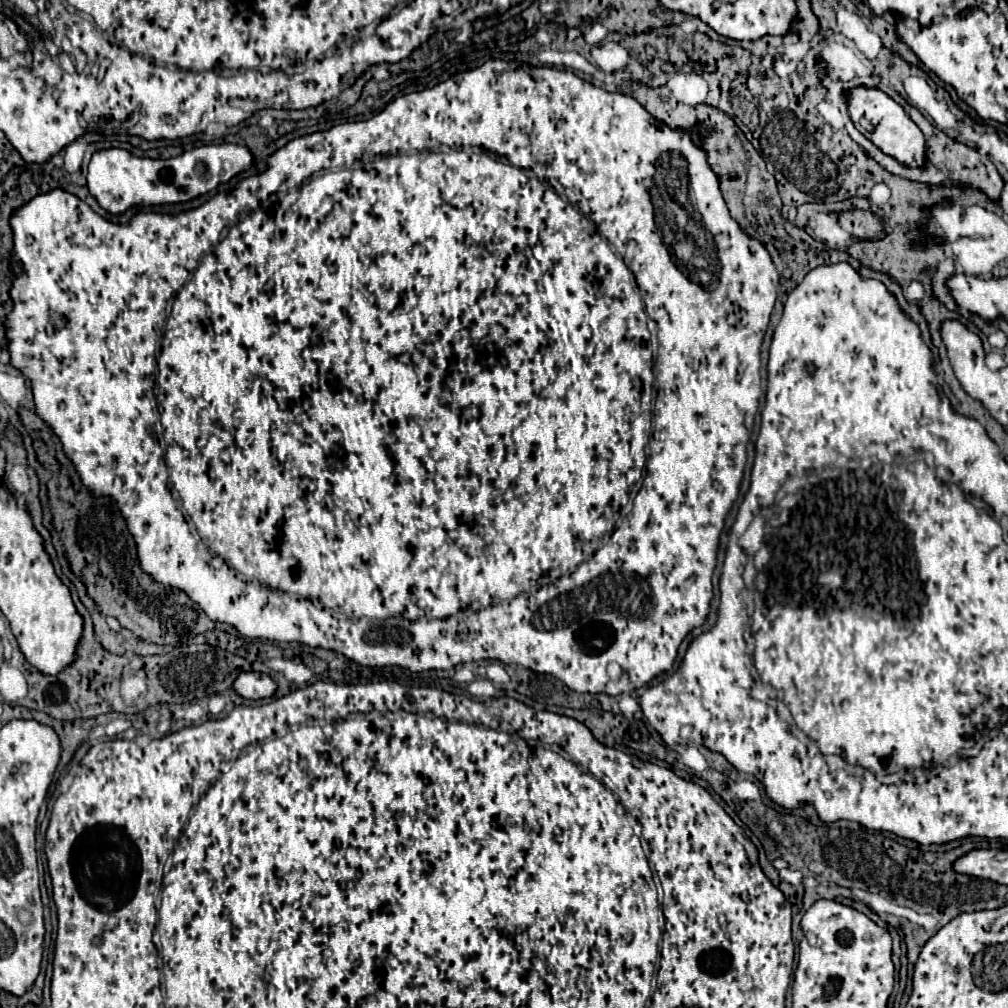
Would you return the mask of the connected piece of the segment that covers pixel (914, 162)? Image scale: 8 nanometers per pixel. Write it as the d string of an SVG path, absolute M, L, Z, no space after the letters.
M856 88L850 90L850 116L852 122L860 122L862 118L866 118L868 122L872 122L876 126L874 132L864 132L864 136L874 142L884 154L896 158L900 164L908 166L908 168L924 168L926 166L926 138L922 134L922 130L908 118L908 114L904 112L904 108L900 104L896 104L890 96L886 96L882 90L878 88Z

